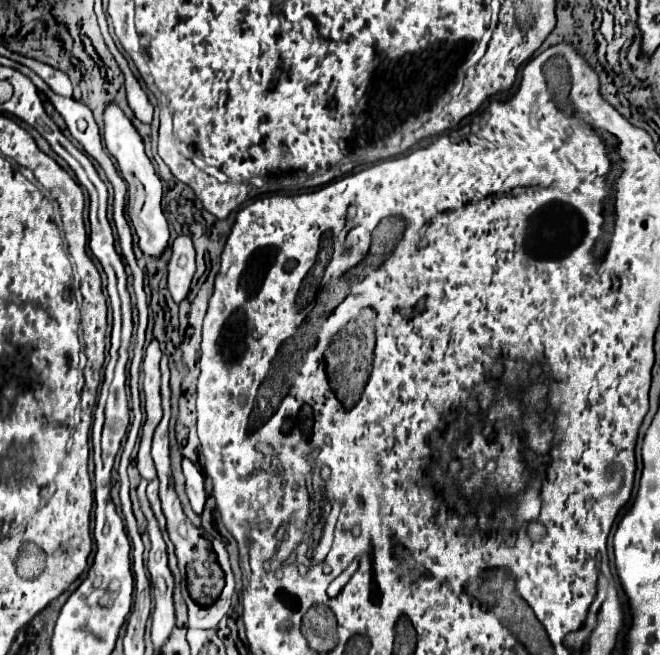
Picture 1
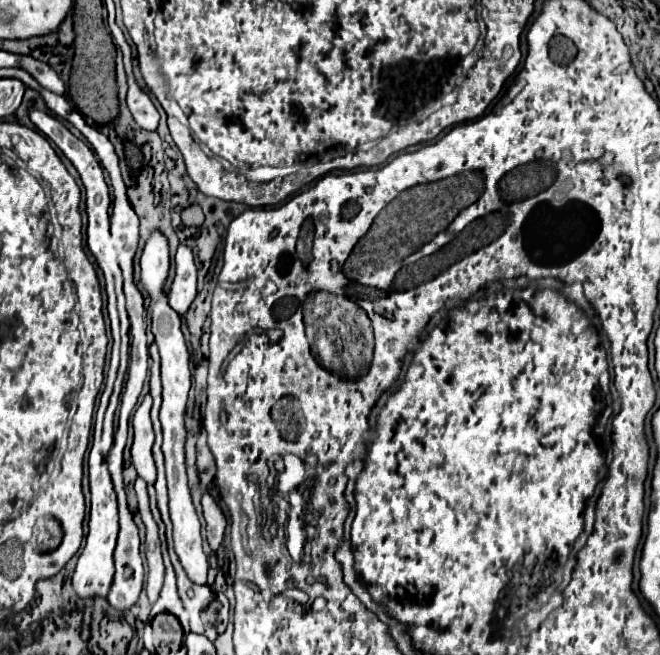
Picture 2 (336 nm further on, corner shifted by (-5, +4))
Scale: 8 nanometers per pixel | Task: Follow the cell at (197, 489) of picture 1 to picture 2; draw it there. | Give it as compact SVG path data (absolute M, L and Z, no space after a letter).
M209 492L203 494L201 498L201 504L203 504L203 516L205 516L205 522L207 522L207 540L209 540L209 546L213 550L217 550L223 542L223 532L225 532L225 516L219 508L219 504L213 500L213 496Z

